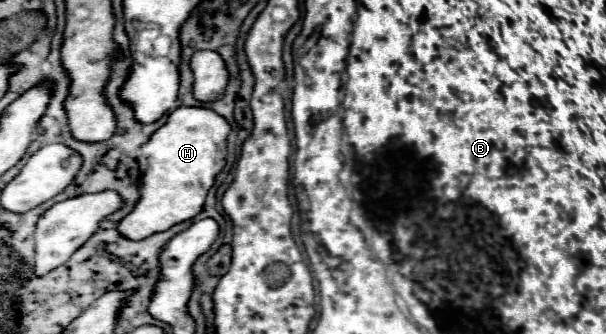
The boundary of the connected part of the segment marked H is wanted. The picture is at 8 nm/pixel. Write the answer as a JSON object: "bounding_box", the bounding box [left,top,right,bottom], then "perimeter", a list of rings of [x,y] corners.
{"bounding_box":[118,107,230,241],"perimeter":[[[178,107],[168,121],[140,145],[140,197],[134,209],[118,223],[122,237],[140,241],[152,233],[166,231],[202,211],[206,193],[226,163],[226,137],[230,125],[224,117],[206,107]]]}

